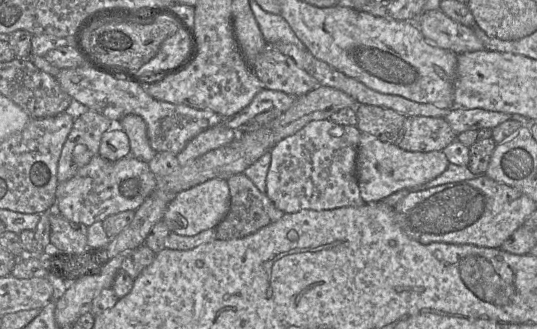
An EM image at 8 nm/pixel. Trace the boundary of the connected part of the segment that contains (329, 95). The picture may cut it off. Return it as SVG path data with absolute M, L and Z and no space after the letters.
M318 86L296 98L291 107L268 124L259 129L246 133L239 133L229 144L211 150L202 156L179 167L167 176L156 177L156 190L180 193L210 179L227 180L232 175L243 173L246 168L257 161L264 153L270 151L281 140L289 137L308 123L329 119L330 116L343 108L356 108L358 103L348 94L329 86Z

